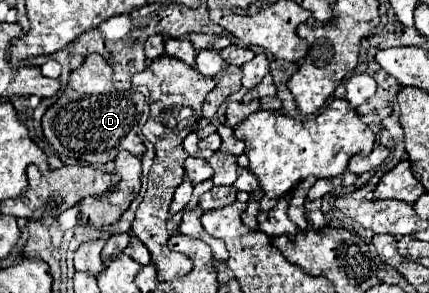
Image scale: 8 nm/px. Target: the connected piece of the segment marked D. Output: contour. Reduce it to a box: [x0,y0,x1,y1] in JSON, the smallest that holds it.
[42,54,146,168]

